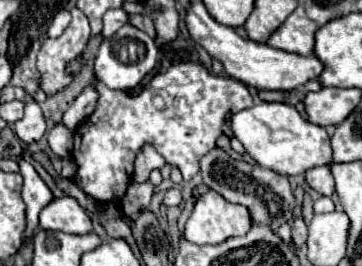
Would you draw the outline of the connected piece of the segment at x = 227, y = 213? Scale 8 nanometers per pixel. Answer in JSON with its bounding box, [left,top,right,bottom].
[183,191,251,245]

